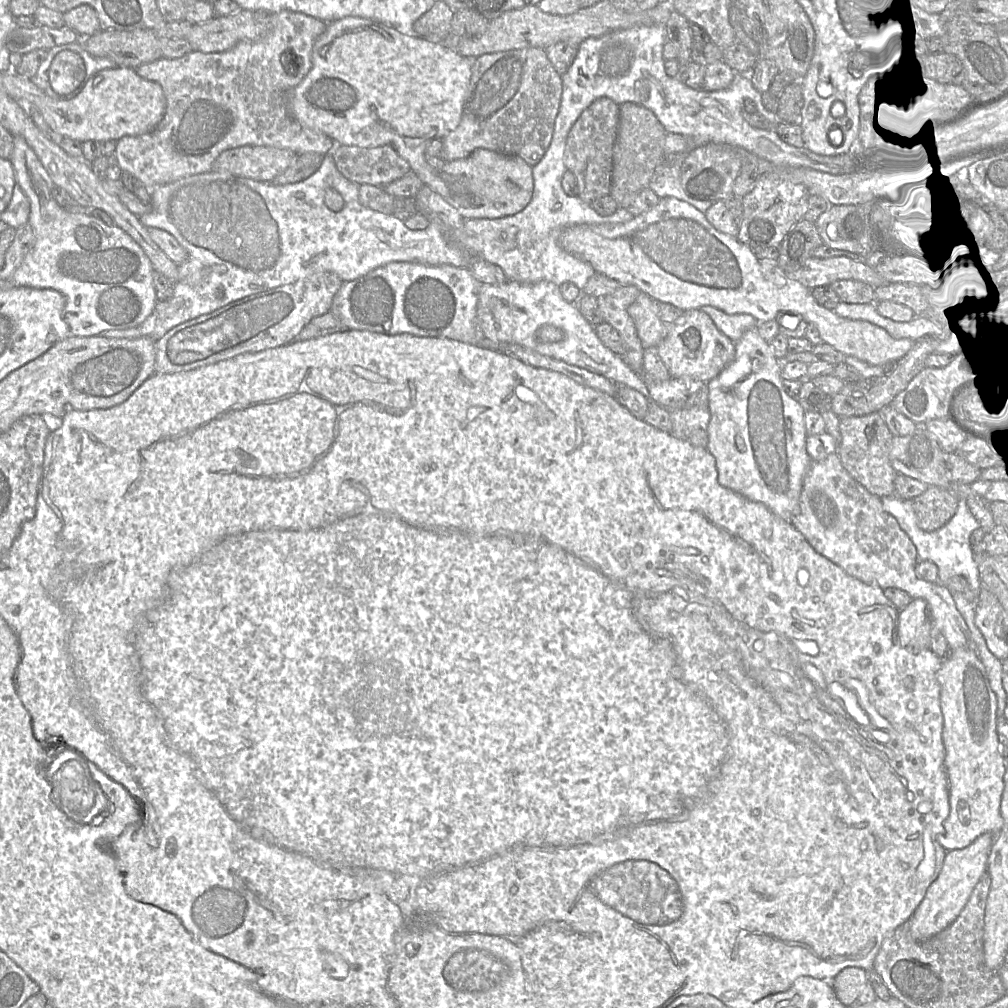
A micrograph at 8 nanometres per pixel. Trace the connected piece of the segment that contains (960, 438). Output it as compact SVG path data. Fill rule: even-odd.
M954 414L946 419L930 420L924 424L924 427L936 437L946 453L959 452L959 447L969 434L964 424Z

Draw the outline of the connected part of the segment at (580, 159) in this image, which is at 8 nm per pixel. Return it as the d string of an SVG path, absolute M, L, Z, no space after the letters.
M607 97L594 100L570 129L564 151L564 164L577 180L578 196L588 205L611 191L613 148L619 126L619 105Z

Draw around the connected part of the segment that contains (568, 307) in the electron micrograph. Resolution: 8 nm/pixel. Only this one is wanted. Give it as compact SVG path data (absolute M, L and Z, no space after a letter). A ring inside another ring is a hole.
M507 281L501 285L481 283L478 294L477 322L484 337L490 341L520 344L539 354L562 360L568 364L602 375L616 385L626 385L639 391L649 399L649 391L641 374L634 372L621 356L612 352L601 342L594 326L583 317L577 304L566 301L561 294L559 286L552 282L541 281L533 284L524 284ZM546 324L559 327L564 332L564 338L557 343L541 343L537 341L535 337L536 331Z

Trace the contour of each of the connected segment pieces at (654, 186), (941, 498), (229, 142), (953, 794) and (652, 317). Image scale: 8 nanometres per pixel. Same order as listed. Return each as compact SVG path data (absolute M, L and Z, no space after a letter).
M677 153L667 156L665 161L656 169L649 188L659 197L675 197L681 201L687 202L706 213L715 203L712 200L697 200L688 196L682 188L680 182L680 171L683 157L686 153Z
M929 486L926 492L912 500L918 526L927 532L942 528L955 515L959 500L948 489Z
M281 10L272 13L271 31L258 41L241 41L223 52L193 50L179 58L161 57L136 67L140 77L161 85L166 110L163 119L152 131L138 136L124 136L117 141L115 156L121 171L130 173L153 189L186 176L209 172L222 152L244 145L287 149L297 155L316 152L325 156L333 150L336 142L301 125L290 112L288 96L310 71L313 45L326 25L300 12Z
M971 646L951 650L943 658L937 679L941 686L943 740L946 750L944 767L947 773L950 800L950 813L944 821L943 832L937 835L937 840L946 851L951 851L969 846L984 833L997 835L1001 831L1004 824L1001 802L1005 786L1007 753L998 737L997 698L991 688L988 671L977 652Z
M641 292L628 307L628 313L644 349L656 348L668 331L668 325L653 311L653 304L654 300Z

